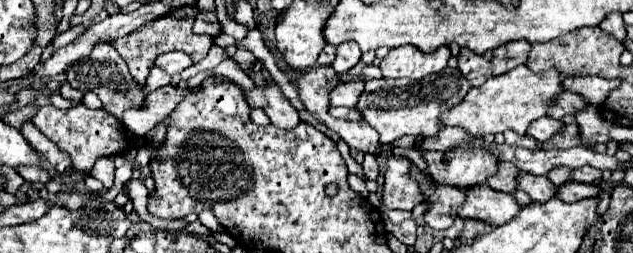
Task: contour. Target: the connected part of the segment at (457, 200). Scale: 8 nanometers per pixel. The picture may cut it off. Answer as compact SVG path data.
M415 164L409 168L409 176L419 184L423 202L427 202L427 212L423 214L423 222L435 230L445 230L453 224L453 218L457 216L457 206L461 206L461 200L465 196L463 190L457 186L445 186L433 182L429 176L425 176Z

